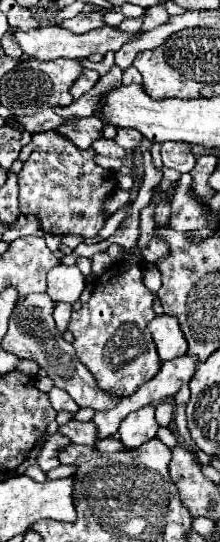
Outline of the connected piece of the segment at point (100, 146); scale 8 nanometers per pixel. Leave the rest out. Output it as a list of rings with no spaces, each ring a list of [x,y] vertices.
[[[104,137],[96,139],[96,143],[92,143],[92,149],[106,157],[118,157],[118,159],[124,157],[124,149],[120,149],[114,139],[104,139]]]

